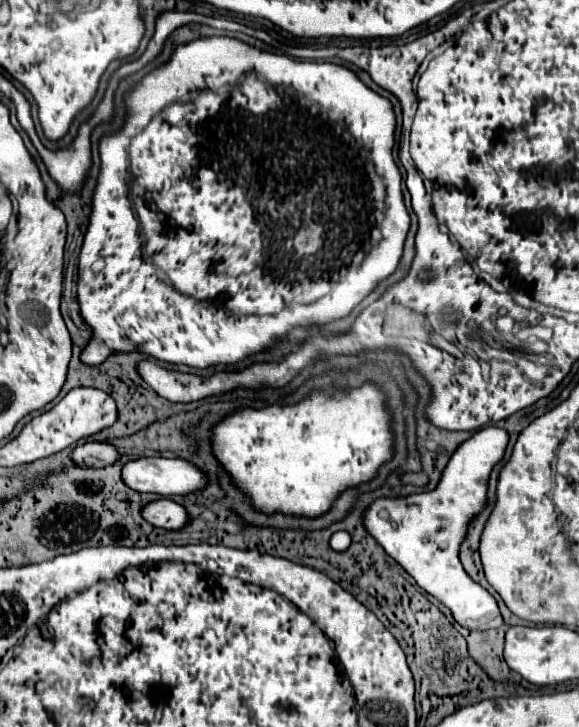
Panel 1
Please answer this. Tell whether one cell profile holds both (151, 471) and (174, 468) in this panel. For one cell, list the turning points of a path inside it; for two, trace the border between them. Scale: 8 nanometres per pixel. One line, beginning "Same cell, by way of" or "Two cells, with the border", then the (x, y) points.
Same cell, by way of (151, 473)

